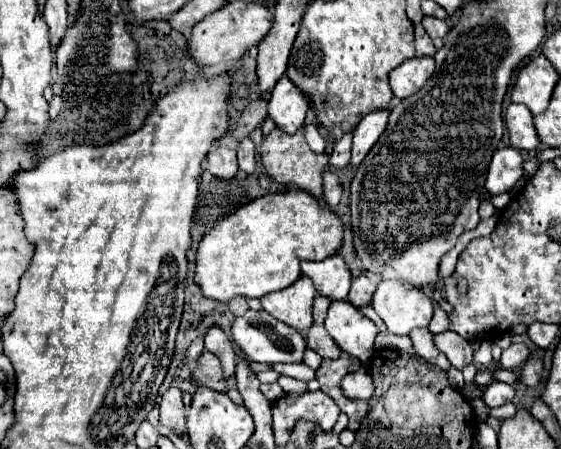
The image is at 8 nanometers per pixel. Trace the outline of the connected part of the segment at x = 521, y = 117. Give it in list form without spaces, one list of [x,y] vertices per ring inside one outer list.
[[[511,103],[505,113],[505,123],[515,149],[535,149],[539,145],[539,135],[533,125],[533,113],[529,107]]]

